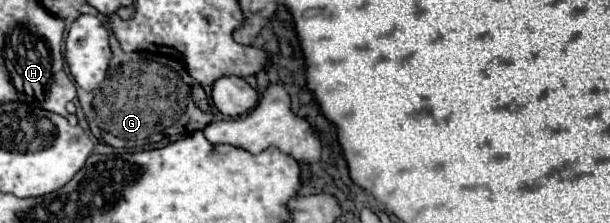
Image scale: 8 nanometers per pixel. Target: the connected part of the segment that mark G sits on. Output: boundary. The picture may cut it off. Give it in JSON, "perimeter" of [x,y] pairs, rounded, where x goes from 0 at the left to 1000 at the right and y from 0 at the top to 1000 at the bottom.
{"perimeter":[[[184,170],[184,233],[187,260],[164,404],[138,413],[128,395],[131,475],[138,484],[151,601],[164,637],[190,664],[239,655],[262,637],[262,619],[269,610],[298,610],[318,583],[331,583],[334,556],[348,547],[351,502],[331,493],[318,466],[318,448],[311,439],[315,359],[308,341],[305,359],[298,359],[298,341],[285,323],[285,287],[272,287],[272,269],[279,260],[266,251],[246,269],[246,242],[233,233],[207,242],[197,224],[187,170]]]}

